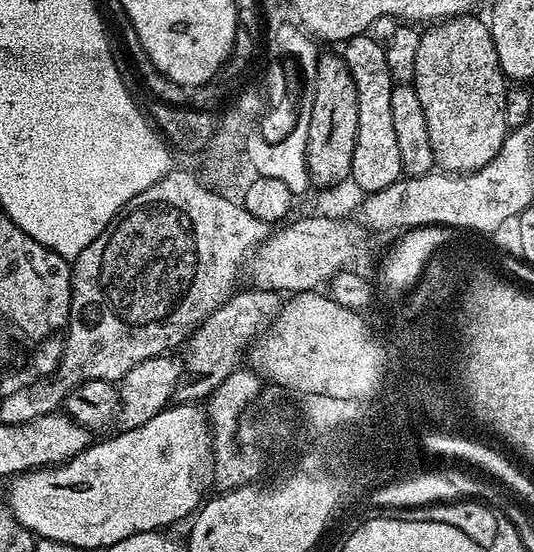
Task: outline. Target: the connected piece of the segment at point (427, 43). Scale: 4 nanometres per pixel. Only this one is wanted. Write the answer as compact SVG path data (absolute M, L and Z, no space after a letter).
M460 16L444 21L442 24L431 24L426 27L419 35L419 43L417 44L417 68L415 69L414 87L417 92L417 100L421 100L421 108L425 112L425 124L429 124L429 148L433 150L435 157L435 166L440 171L448 174L471 174L475 170L485 168L485 164L489 164L489 160L493 160L493 156L497 156L497 152L501 152L501 144L507 138L509 129L505 122L505 104L507 92L509 89L508 79L504 78L499 61L497 60L497 48L493 48L493 36L491 35L491 27L486 21L483 22L476 16Z

